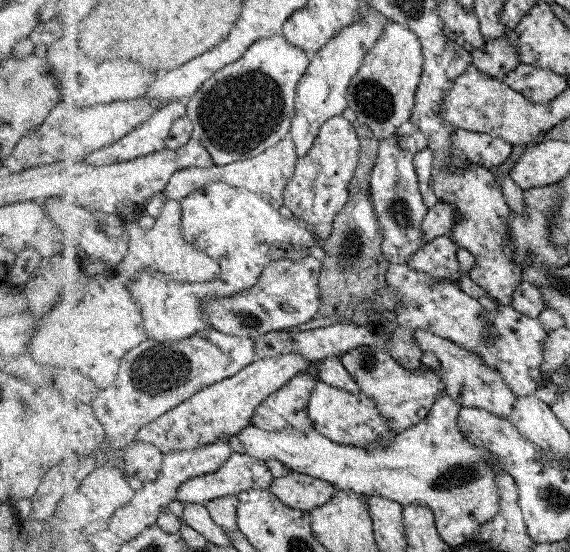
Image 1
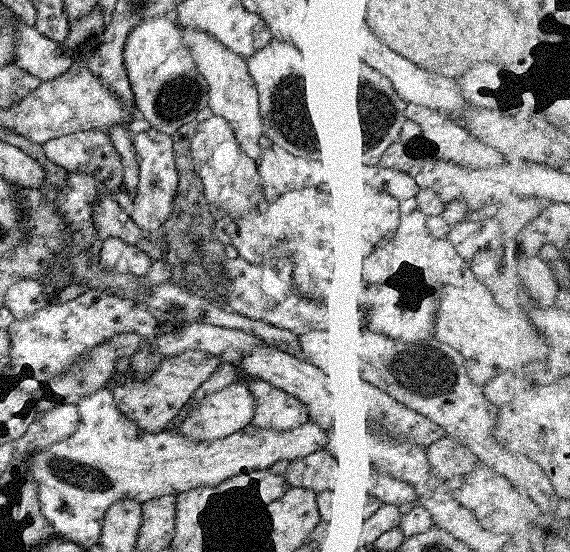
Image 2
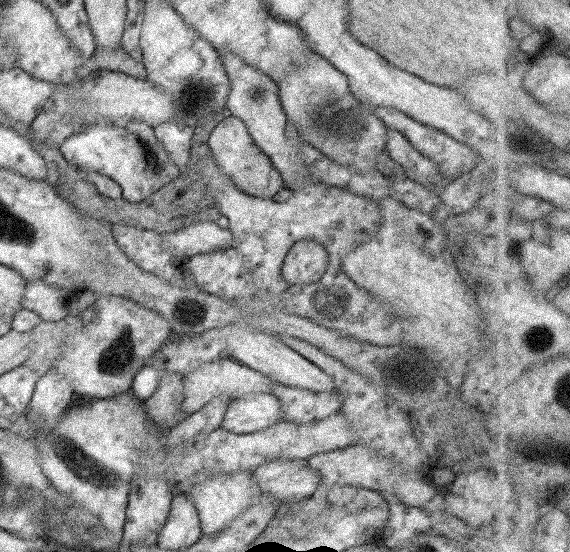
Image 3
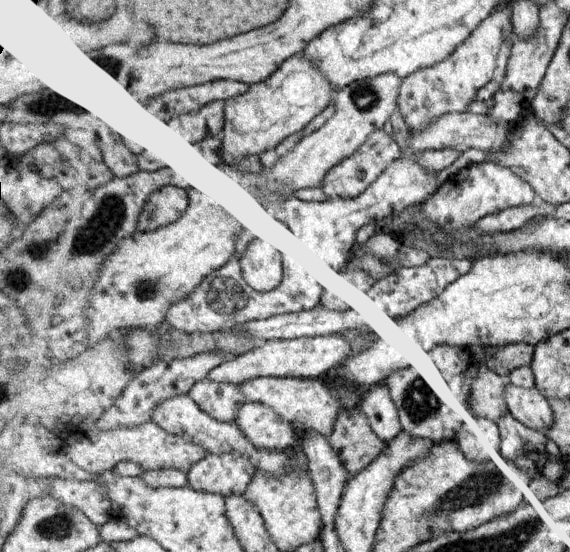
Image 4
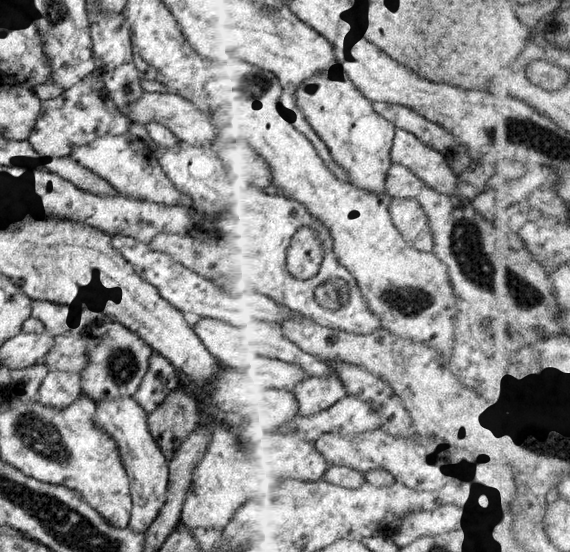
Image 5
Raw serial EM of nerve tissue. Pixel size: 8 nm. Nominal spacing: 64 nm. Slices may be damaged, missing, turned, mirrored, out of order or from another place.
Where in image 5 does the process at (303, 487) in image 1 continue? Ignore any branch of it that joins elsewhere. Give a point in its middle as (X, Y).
(286, 456)

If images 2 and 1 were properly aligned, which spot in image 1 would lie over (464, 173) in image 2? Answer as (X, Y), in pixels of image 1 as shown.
(120, 173)

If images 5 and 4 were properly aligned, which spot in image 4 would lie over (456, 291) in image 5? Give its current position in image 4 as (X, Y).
(106, 263)

